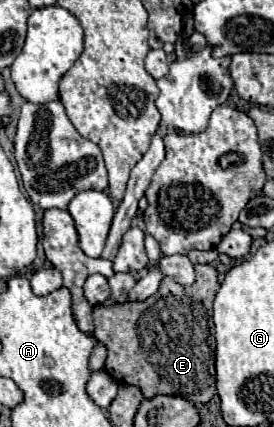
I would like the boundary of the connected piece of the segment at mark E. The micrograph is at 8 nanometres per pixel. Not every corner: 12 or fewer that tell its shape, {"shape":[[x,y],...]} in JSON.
{"shape":[[218,273],[96,305],[106,371],[146,399],[216,395]]}

